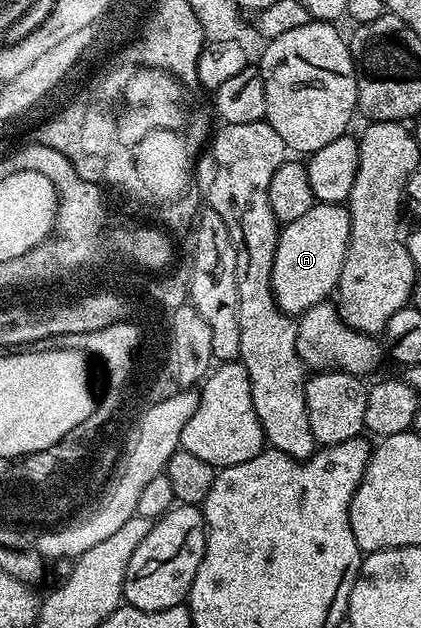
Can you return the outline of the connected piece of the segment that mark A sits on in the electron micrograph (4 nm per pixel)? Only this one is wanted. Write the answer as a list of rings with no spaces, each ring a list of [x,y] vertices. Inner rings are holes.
[[[321,202],[311,206],[309,212],[305,212],[305,216],[297,216],[297,220],[286,223],[280,229],[271,265],[271,297],[275,299],[275,305],[282,313],[288,316],[302,316],[311,306],[318,305],[325,294],[330,295],[334,291],[347,255],[350,231],[351,217],[346,205],[333,202]]]

